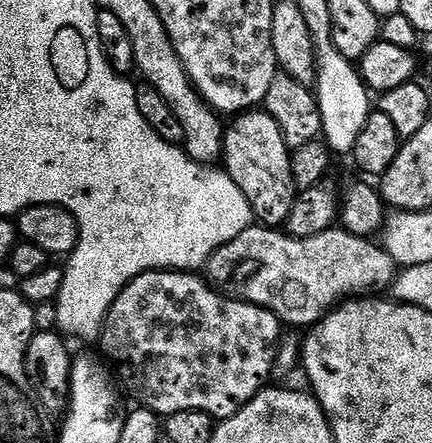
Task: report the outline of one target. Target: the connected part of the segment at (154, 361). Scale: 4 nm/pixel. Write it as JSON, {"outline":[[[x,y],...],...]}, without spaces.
{"outline":[[[152,271],[130,281],[117,295],[103,323],[102,356],[113,366],[122,388],[133,393],[142,408],[156,415],[201,411],[226,419],[268,384],[281,342],[279,329],[281,322],[273,311],[212,287],[198,272]]]}

